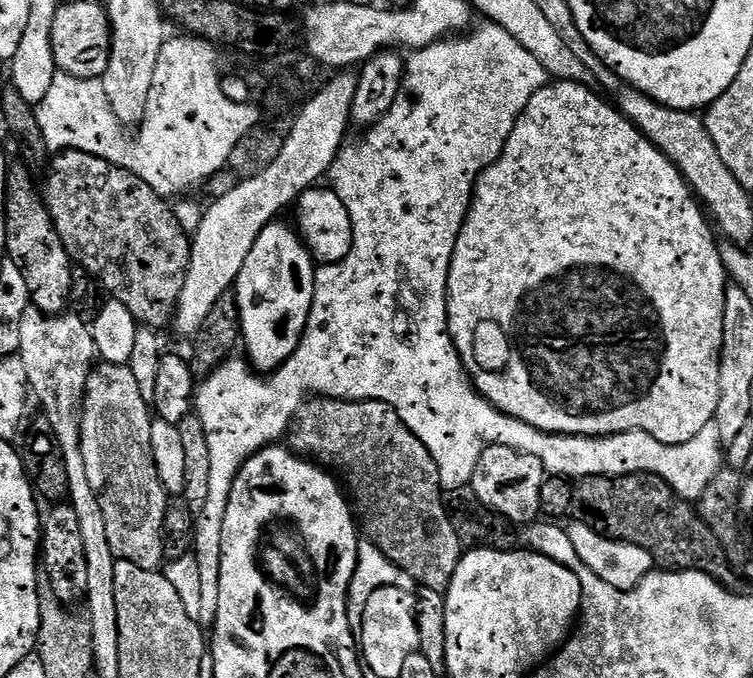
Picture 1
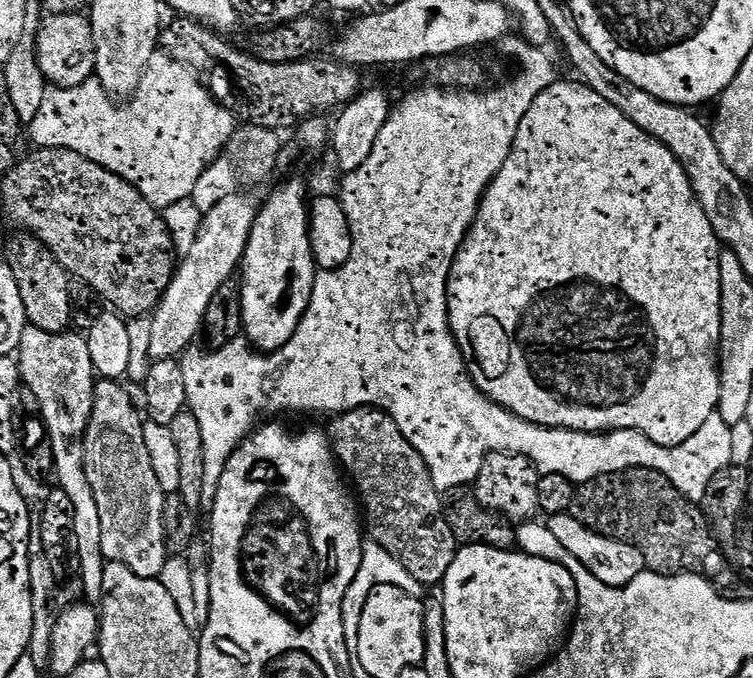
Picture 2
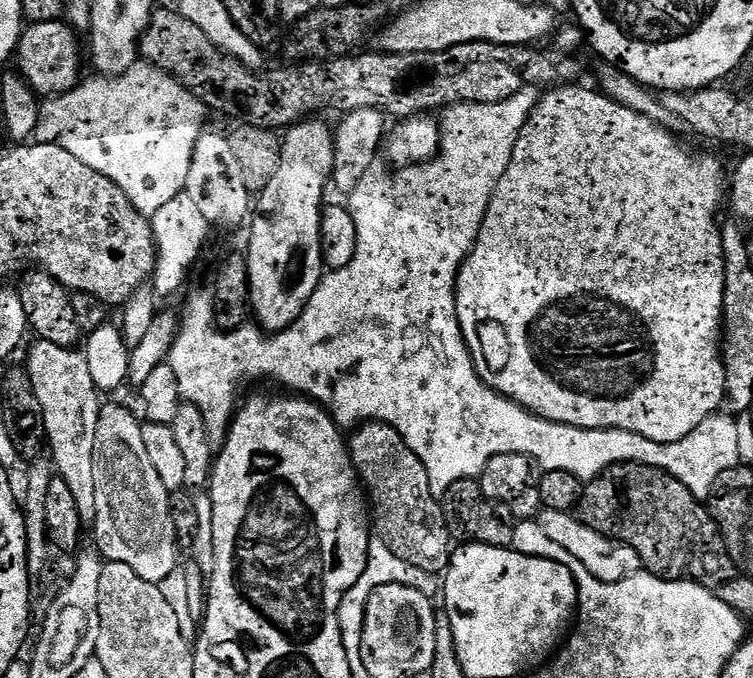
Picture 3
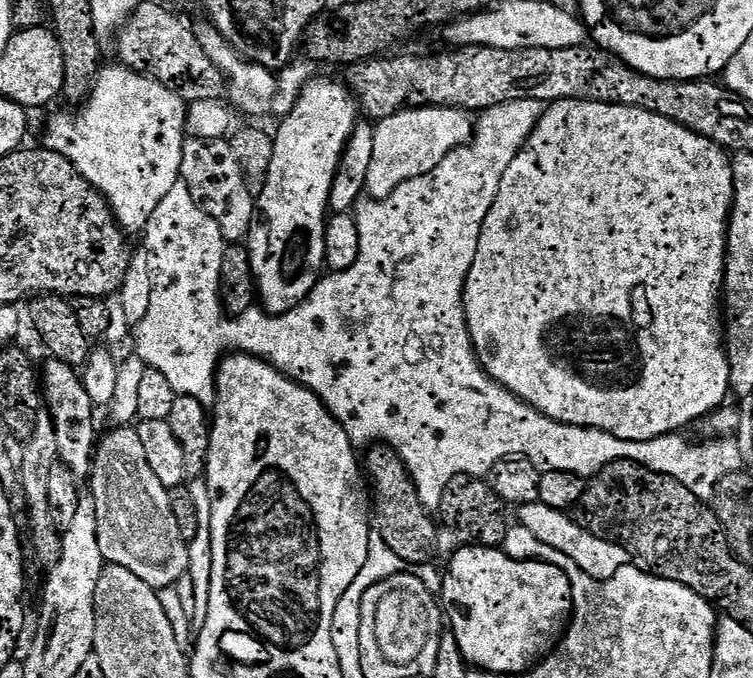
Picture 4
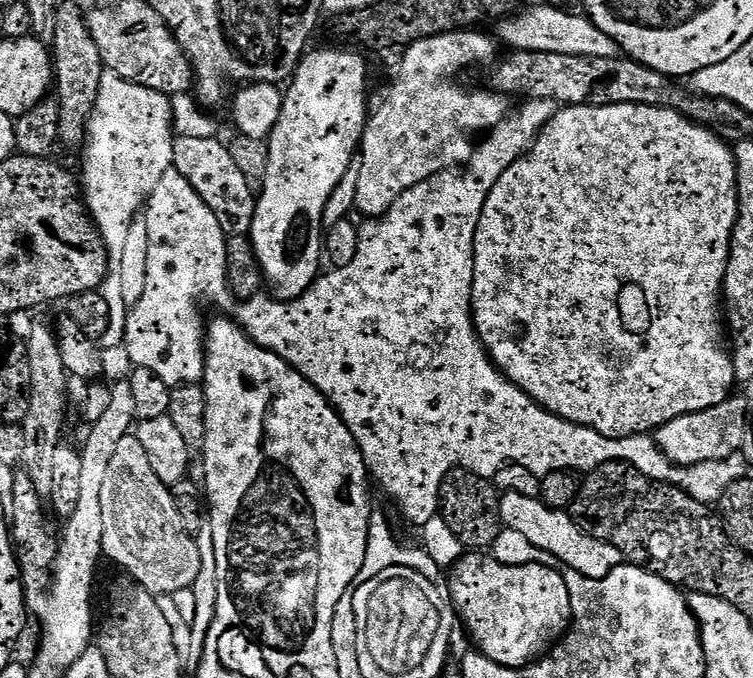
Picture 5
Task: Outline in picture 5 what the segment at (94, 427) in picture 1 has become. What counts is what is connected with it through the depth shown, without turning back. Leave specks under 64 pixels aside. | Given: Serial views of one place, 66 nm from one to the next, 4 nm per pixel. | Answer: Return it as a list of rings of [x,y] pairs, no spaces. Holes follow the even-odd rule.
[[[130,434],[118,442],[114,449],[114,458],[106,470],[102,485],[102,546],[104,556],[112,559],[120,568],[125,568],[127,575],[146,591],[162,595],[175,595],[180,590],[192,588],[200,576],[200,548],[196,545],[197,537],[187,532],[178,514],[178,506],[172,497],[172,489],[163,484],[150,467],[150,461],[142,442],[135,434]]]

